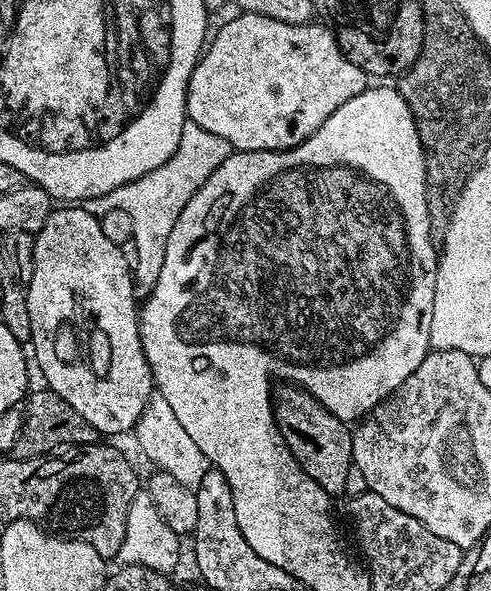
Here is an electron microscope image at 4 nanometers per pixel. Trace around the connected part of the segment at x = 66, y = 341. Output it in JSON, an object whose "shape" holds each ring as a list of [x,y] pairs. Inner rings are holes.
{"shape":[[[57,207],[49,214],[47,223],[43,223],[43,227],[33,237],[33,274],[25,289],[25,295],[30,316],[31,346],[33,345],[31,357],[35,365],[35,360],[37,360],[37,365],[41,368],[42,375],[45,376],[44,384],[51,391],[55,391],[55,395],[59,395],[59,399],[67,399],[67,403],[71,403],[71,407],[75,407],[75,411],[79,411],[79,415],[83,415],[83,419],[87,419],[87,423],[91,423],[91,427],[95,427],[98,434],[125,433],[128,429],[129,432],[136,430],[137,420],[143,415],[143,407],[153,396],[155,386],[153,384],[153,372],[145,364],[145,352],[141,346],[141,336],[137,326],[139,299],[133,294],[133,271],[127,267],[121,247],[111,243],[111,239],[107,239],[107,235],[103,235],[100,220],[92,217],[88,208]]]}

